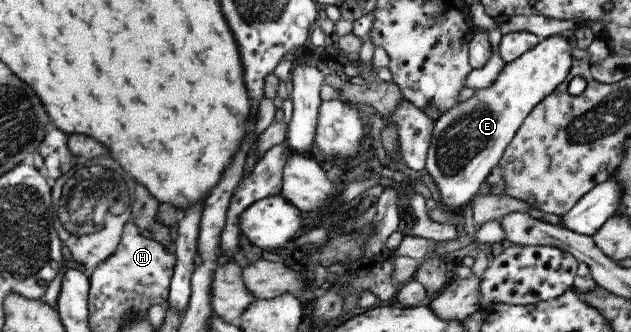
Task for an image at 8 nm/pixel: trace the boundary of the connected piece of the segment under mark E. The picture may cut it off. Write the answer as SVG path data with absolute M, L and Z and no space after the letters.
M569 34L568 36L555 35L542 39L517 60L509 64L505 63L495 82L492 82L487 88L475 89L473 96L464 102L457 101L435 120L425 168L437 183L443 203L450 206L451 209L461 213L462 208L472 202L492 169L499 165L506 146L513 140L533 107L566 80L575 60L571 55L572 47L568 37Z

